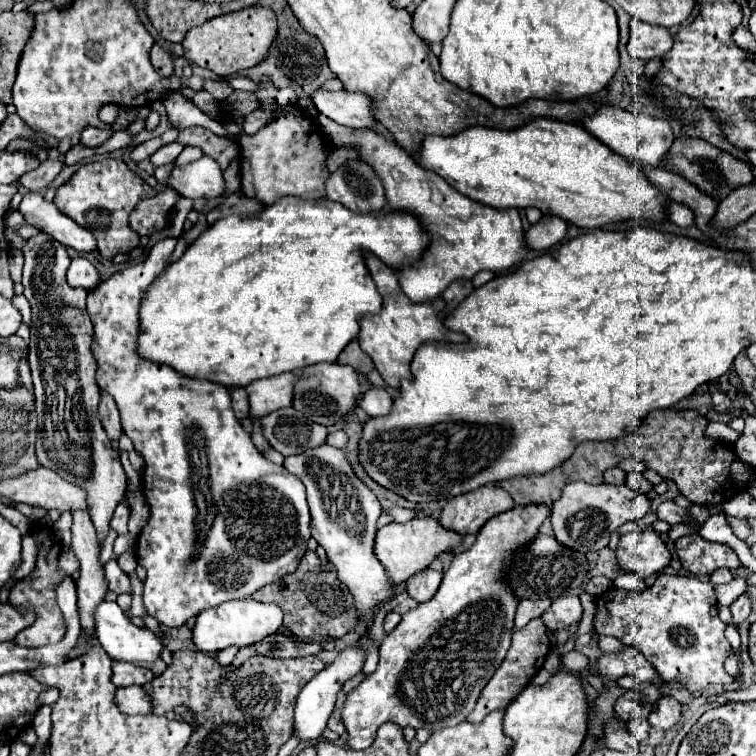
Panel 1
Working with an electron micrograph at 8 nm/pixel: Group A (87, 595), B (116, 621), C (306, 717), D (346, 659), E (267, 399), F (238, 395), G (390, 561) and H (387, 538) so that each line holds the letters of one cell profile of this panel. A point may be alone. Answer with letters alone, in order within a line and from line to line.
A
B
C D
E
F
G H

